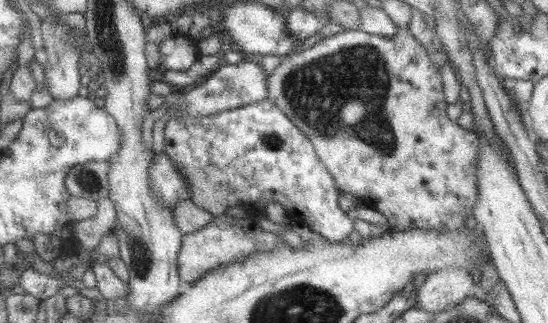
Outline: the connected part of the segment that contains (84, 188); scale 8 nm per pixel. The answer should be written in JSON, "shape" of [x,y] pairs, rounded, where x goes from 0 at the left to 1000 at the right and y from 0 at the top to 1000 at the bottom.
{"shape":[[[162,498],[141,508],[126,529],[120,554],[120,588],[130,604],[184,622],[201,604],[203,502]]]}

